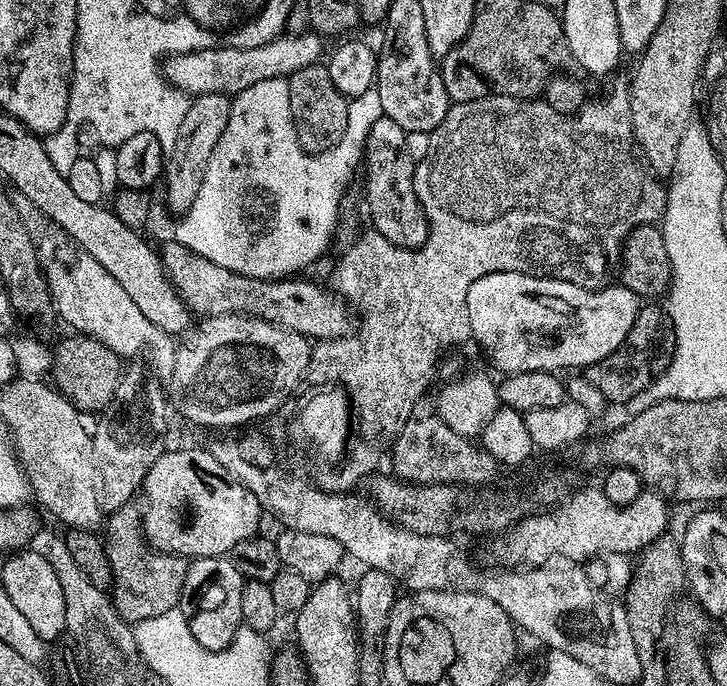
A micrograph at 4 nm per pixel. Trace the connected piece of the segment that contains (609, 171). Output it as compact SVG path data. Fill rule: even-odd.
M624 82L616 84L609 90L605 100L596 100L593 104L592 102L593 100L585 103L576 115L559 113L558 110L554 110L553 106L548 105L544 98L519 100L513 96L485 94L461 104L453 103L442 123L433 132L429 132L430 148L426 153L426 158L416 161L414 170L416 197L430 225L424 245L421 248L401 249L394 246L394 242L382 238L382 234L368 230L368 233L353 248L348 249L344 257L337 262L336 269L332 272L333 285L331 284L331 287L336 295L343 297L357 313L360 311L360 320L358 316L358 327L354 334L344 337L348 344L340 344L336 352L344 352L344 380L352 380L352 376L356 376L356 368L360 368L360 372L368 372L368 376L372 376L372 384L376 384L376 392L360 392L360 400L368 400L368 404L376 400L376 412L368 412L368 416L364 416L364 420L368 420L368 424L364 424L368 432L384 432L384 436L387 436L390 442L395 441L396 435L402 430L402 426L410 418L416 405L421 403L423 396L420 395L427 390L428 383L431 382L432 375L436 372L440 352L472 336L466 304L470 289L468 280L471 280L472 283L477 282L478 278L482 278L480 272L494 274L492 268L524 268L522 272L524 275L565 280L575 286L593 290L602 288L609 283L608 263L615 256L617 259L621 255L622 245L628 233L639 227L640 224L656 224L661 219L666 206L668 189L665 181L648 167L647 160L638 151L636 136L632 132L630 122L628 84Z

